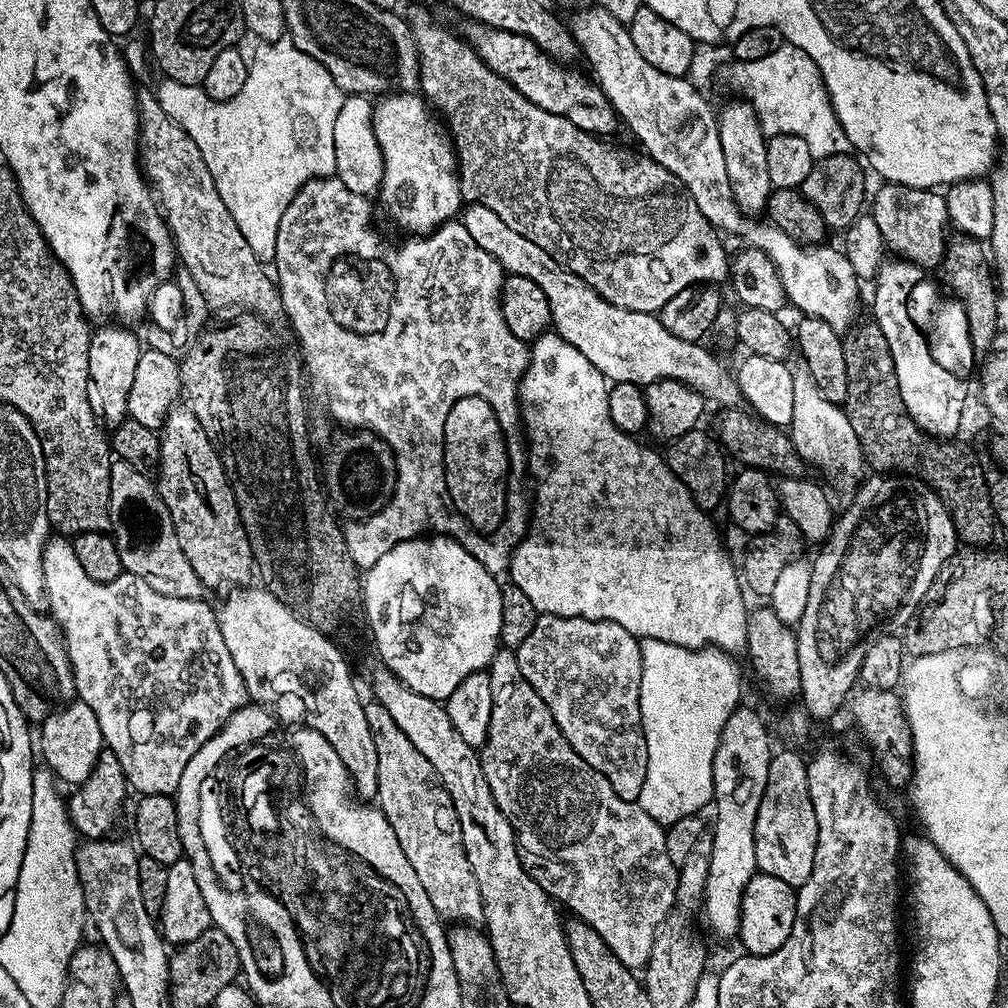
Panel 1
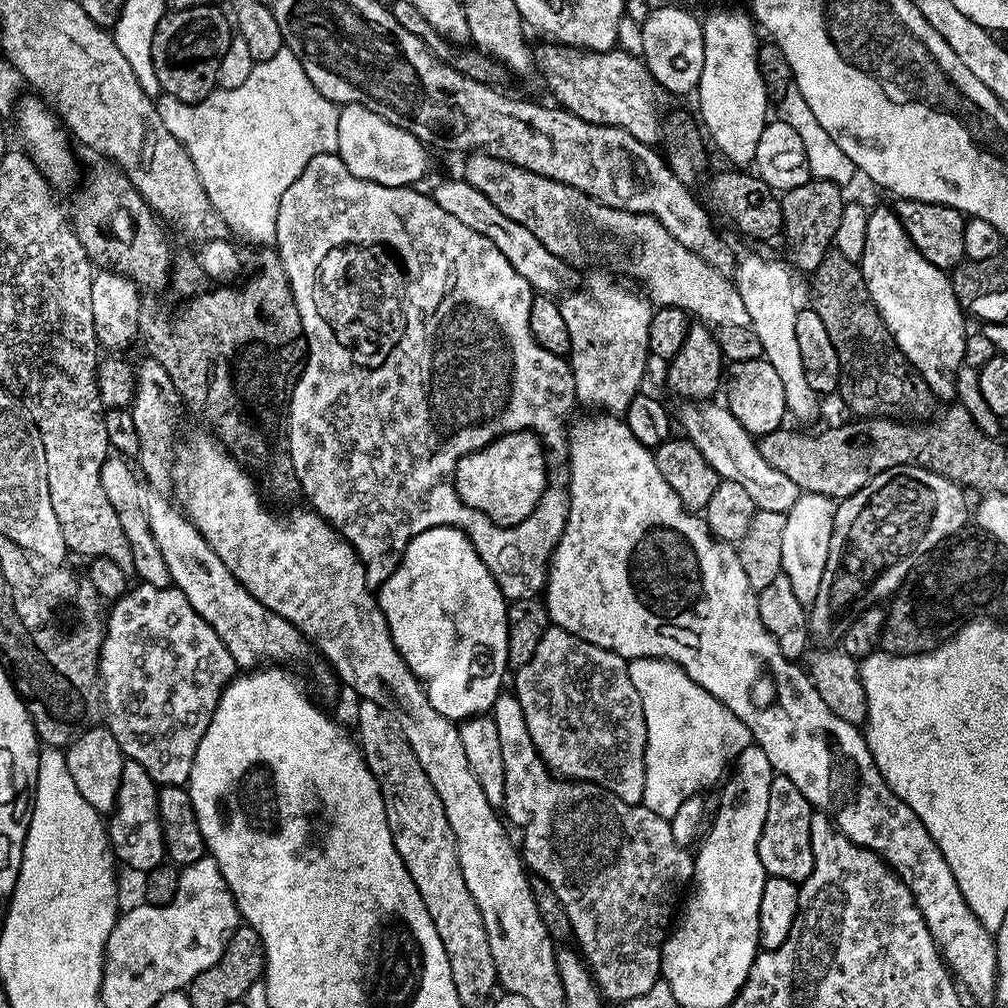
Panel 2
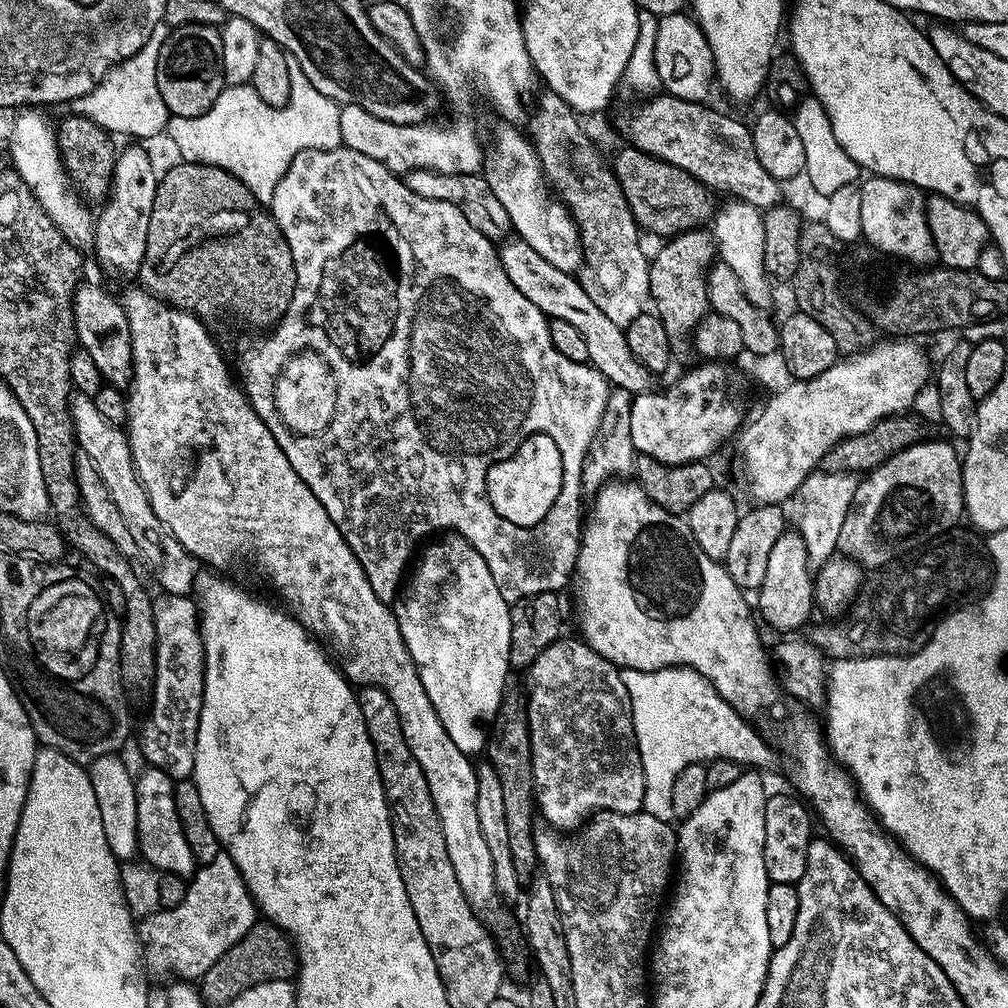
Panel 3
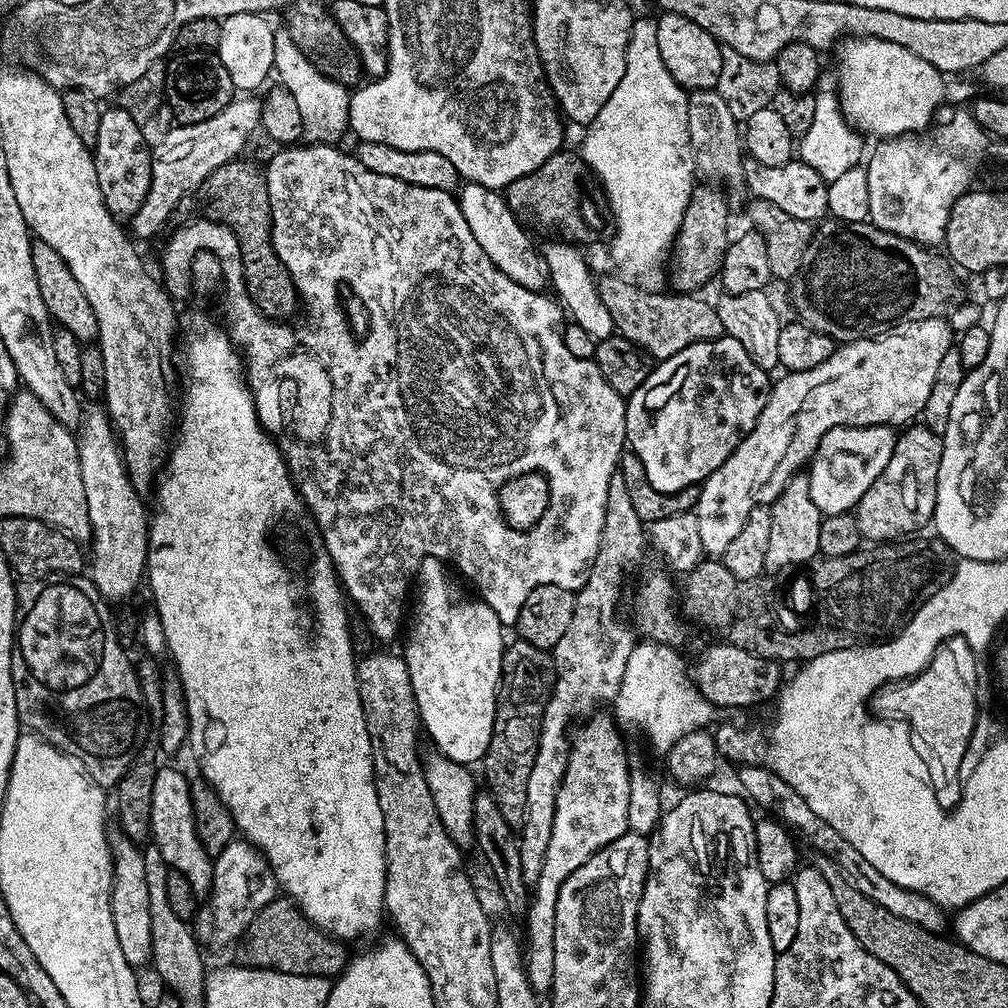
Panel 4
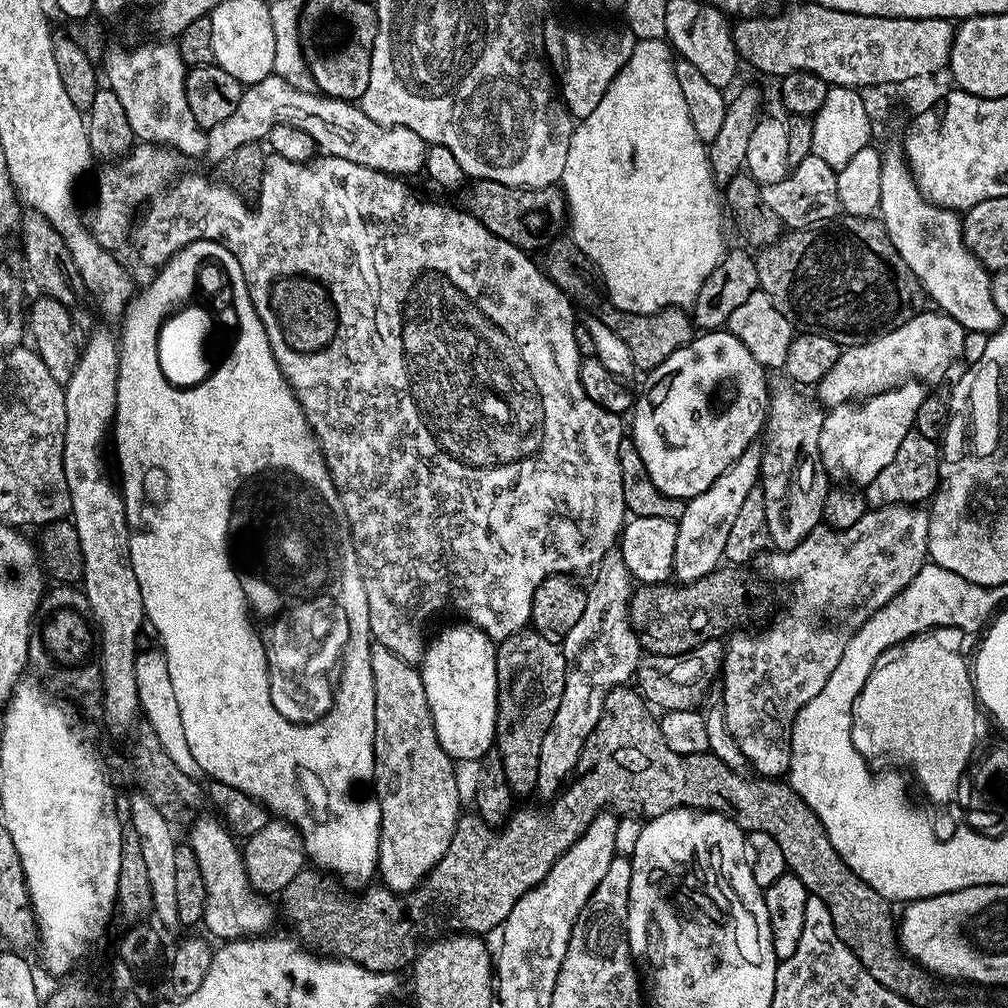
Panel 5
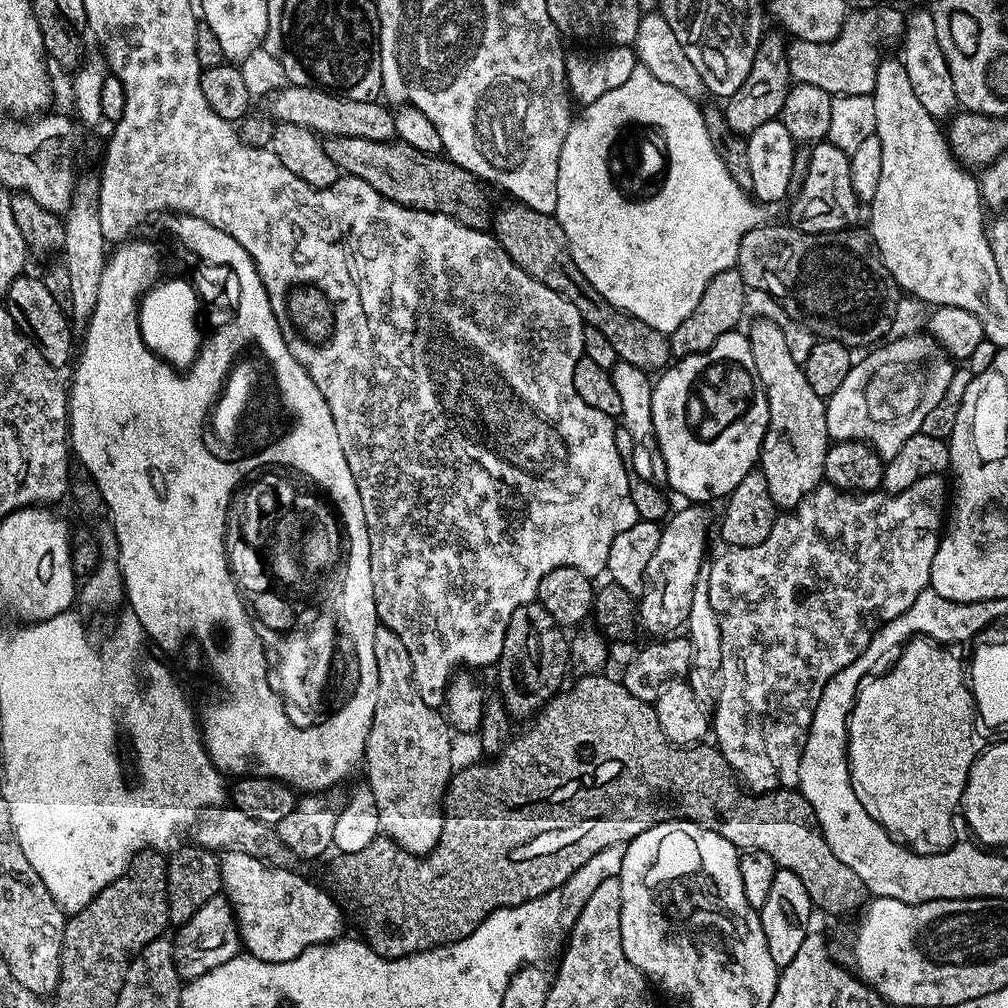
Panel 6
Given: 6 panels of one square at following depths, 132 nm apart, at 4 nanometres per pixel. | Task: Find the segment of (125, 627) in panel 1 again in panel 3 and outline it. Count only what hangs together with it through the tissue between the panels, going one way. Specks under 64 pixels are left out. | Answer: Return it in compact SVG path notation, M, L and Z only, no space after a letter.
M164 594L154 603L154 622L156 623L156 677L152 687L152 699L148 717L144 725L139 725L140 752L148 759L153 768L162 770L171 776L173 781L189 779L196 761L196 735L198 722L202 714L202 698L204 697L204 638L200 635L198 608L188 601L184 594Z

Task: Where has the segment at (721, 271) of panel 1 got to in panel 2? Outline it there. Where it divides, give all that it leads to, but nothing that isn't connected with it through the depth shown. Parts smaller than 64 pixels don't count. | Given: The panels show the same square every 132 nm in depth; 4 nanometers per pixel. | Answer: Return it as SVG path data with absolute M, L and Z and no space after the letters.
M488 150L473 151L465 159L469 160L464 164L463 179L474 186L474 190L482 190L482 194L486 194L486 198L490 198L490 202L494 202L494 206L498 206L498 210L506 214L506 218L514 218L514 222L526 226L526 230L530 230L530 234L534 234L534 238L538 238L538 242L542 242L542 246L546 246L546 250L550 250L557 261L588 264L589 269L605 269L624 278L633 276L644 287L643 295L653 305L683 308L705 325L715 326L717 329L722 326L750 325L750 314L746 314L742 294L738 294L735 283L725 273L712 268L701 256L686 250L686 246L682 246L682 242L678 242L678 238L674 238L674 234L670 234L670 230L666 230L666 226L662 226L662 222L658 222L655 216L611 208L574 186L539 176L537 172L519 168L517 164L510 164L499 155L491 156L490 153Z

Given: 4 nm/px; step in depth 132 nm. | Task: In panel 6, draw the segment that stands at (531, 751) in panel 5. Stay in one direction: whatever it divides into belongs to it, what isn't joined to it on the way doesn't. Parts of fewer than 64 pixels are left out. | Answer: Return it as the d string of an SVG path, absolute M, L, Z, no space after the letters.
M538 602L518 606L518 610L510 614L502 654L494 671L500 683L498 695L504 701L508 715L513 718L535 717L565 687L564 675L570 672L570 640L565 629L554 622L554 618L550 618L550 613Z

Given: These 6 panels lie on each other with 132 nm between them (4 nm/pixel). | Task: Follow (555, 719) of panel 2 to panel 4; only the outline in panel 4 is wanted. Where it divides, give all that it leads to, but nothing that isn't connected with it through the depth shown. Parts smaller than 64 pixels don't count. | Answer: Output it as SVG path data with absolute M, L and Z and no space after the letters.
M600 710L597 716L589 715L580 729L575 729L570 740L566 774L558 790L558 798L554 806L554 834L550 834L550 846L546 849L546 862L542 862L542 874L538 874L538 882L534 885L534 895L531 897L523 925L524 936L522 940L524 955L524 970L533 991L537 994L548 994L552 991L554 982L554 914L558 902L558 890L562 890L562 882L582 866L597 852L610 842L614 842L622 833L629 831L628 815L630 814L630 782L633 769L628 769L628 752L624 749L624 740L616 729L617 721Z

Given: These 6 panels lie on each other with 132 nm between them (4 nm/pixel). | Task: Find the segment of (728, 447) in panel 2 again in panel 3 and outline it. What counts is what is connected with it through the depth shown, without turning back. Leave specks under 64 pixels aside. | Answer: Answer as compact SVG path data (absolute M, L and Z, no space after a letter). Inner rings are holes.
M512 238L504 243L498 248L500 265L506 270L510 282L514 282L519 292L530 298L530 302L534 302L534 306L538 306L538 310L542 310L545 316L570 322L570 326L576 327L578 334L582 334L586 341L588 363L599 370L609 385L631 394L647 392L653 387L653 373L642 367L630 354L624 338L624 328L610 322L610 319L594 306L594 302L573 273L558 270L558 266L550 266L550 262L546 262L546 258L542 258L542 254L538 254L538 250L531 248L525 240ZM508 242L509 244L504 244Z

